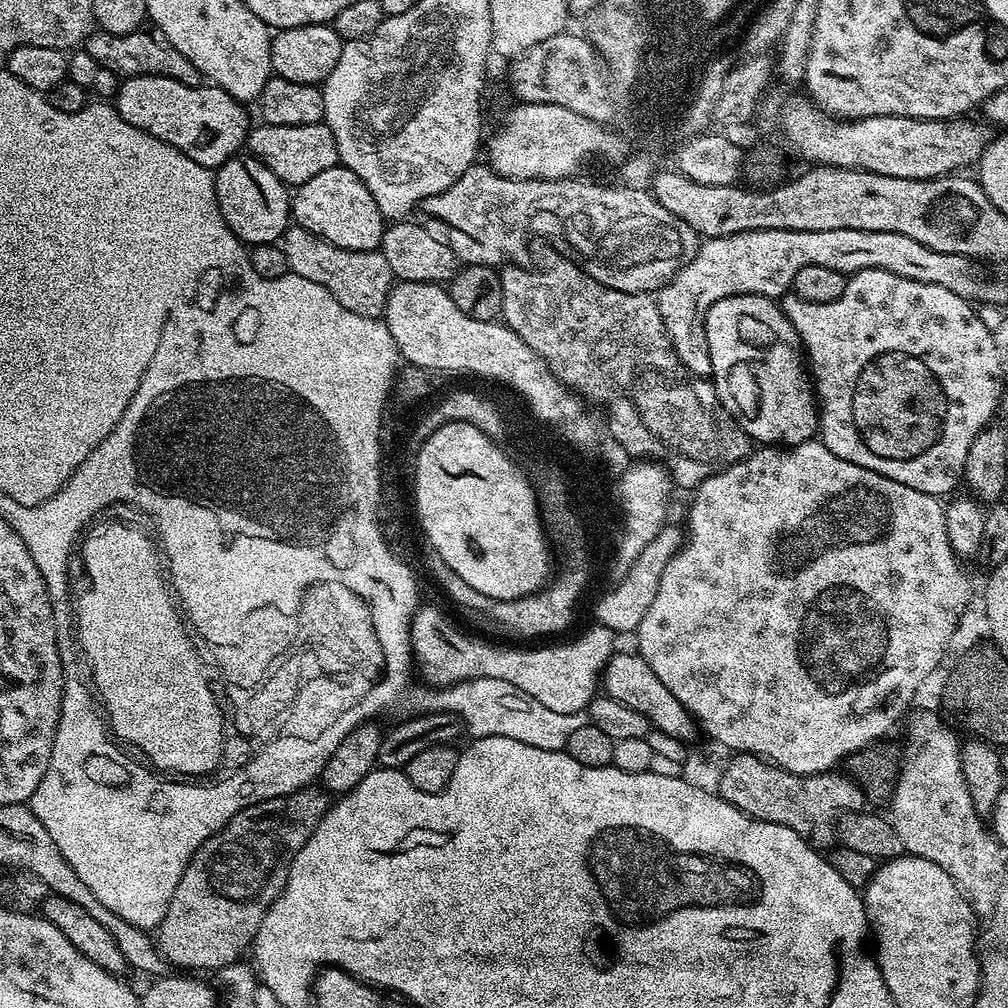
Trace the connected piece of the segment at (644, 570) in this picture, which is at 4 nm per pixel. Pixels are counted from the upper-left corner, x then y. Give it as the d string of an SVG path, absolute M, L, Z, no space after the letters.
M669 522L661 532L654 534L654 542L650 542L650 546L646 546L646 550L638 554L634 566L630 566L627 574L612 586L616 588L610 589L597 602L595 623L599 627L608 628L613 634L635 633L639 629L642 618L646 618L646 610L650 610L650 602L654 602L654 594L658 594L658 582L662 578L662 570L666 570L670 558L674 558L676 551L685 543L685 533L681 529L679 532L674 524Z

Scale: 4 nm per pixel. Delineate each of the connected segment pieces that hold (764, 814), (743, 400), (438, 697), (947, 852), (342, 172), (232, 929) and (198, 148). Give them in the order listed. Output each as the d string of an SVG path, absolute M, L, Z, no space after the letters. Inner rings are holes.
M737 752L731 758L733 760L720 769L718 794L721 798L755 820L790 826L817 850L831 849L837 843L838 832L833 825L844 813L859 812L865 807L864 791L843 771L803 776L787 772L762 756L753 756L751 752ZM831 824L832 828L828 828Z
M750 294L722 298L722 302L714 302L714 306L710 306L710 310L704 319L704 325L706 326L706 346L710 350L710 366L712 367L710 379L712 385L716 387L716 396L720 400L720 407L740 425L740 429L752 441L759 442L764 446L791 446L794 444L805 444L807 440L813 439L820 427L818 400L814 395L813 381L806 371L806 356L802 351L800 335L797 334L792 323L786 318L786 314L780 308L779 303L775 299L766 296L751 296Z
M498 678L463 680L460 684L450 684L447 688L429 692L432 693L428 696L427 711L453 712L460 717L463 727L472 731L473 737L518 738L518 742L526 742L526 746L558 752L565 747L570 734L586 723L584 712L554 714L554 710L546 710L542 702L534 702L530 694L522 694L522 690L510 686L510 682L498 682Z
M924 712L908 728L908 745L904 752L902 748L900 773L890 797L890 819L898 838L902 838L905 853L942 866L954 878L977 917L987 918L994 906L998 906L998 890L1006 874L1005 849L985 825L984 828L980 825L982 817L975 812L960 769L961 741L956 740L957 733L937 716Z
M343 166L322 170L322 174L310 178L310 182L299 185L290 200L290 216L295 223L318 234L326 242L359 252L377 251L386 227L378 202L374 202L374 194L366 190L362 178L358 178L354 170Z
M300 788L297 792L243 808L241 812L234 814L234 818L230 818L221 832L214 834L193 854L192 861L186 866L174 890L174 898L170 898L164 921L158 929L160 952L171 965L178 964L182 970L219 970L227 964L237 963L243 957L240 955L251 949L252 941L258 934L258 926L262 926L262 918L266 918L266 910L270 910L270 906L286 886L286 878L298 850L306 846L306 838L314 834L318 822L322 822L322 818L328 813L329 793L317 788Z
M165 76L127 77L115 94L114 106L130 126L154 134L163 144L182 150L186 158L213 170L245 147L250 131L247 107L226 90L215 86L191 88Z

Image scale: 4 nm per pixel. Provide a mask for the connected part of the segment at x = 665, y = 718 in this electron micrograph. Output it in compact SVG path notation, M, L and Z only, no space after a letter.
M617 651L608 659L608 665L602 673L603 695L618 699L629 708L644 714L651 727L669 736L672 742L691 742L696 732L698 736L698 721L687 712L682 702L678 702L678 698L674 698L674 694L670 694L670 690L666 690L666 685L658 679L654 670L650 670L643 656L632 652Z

